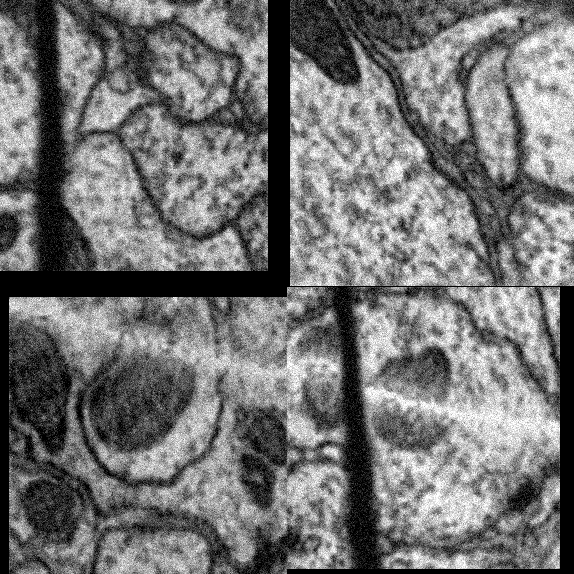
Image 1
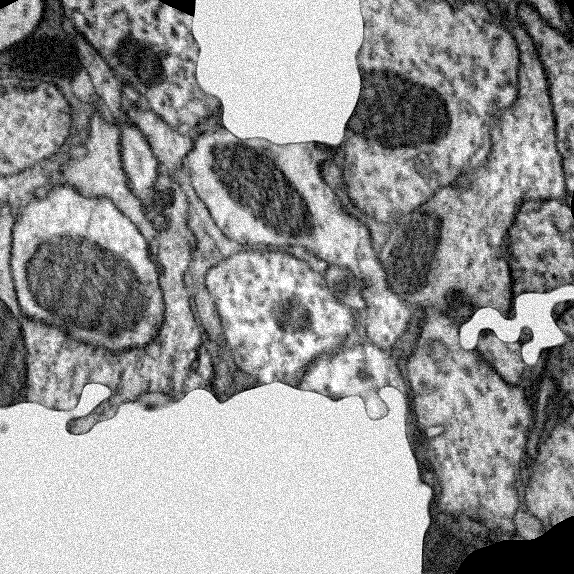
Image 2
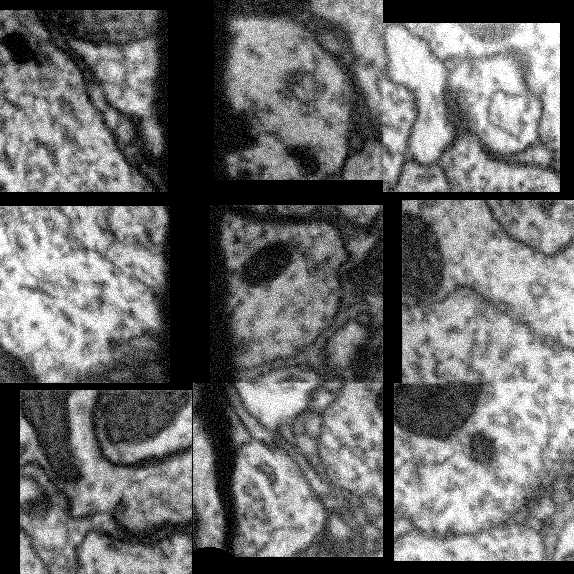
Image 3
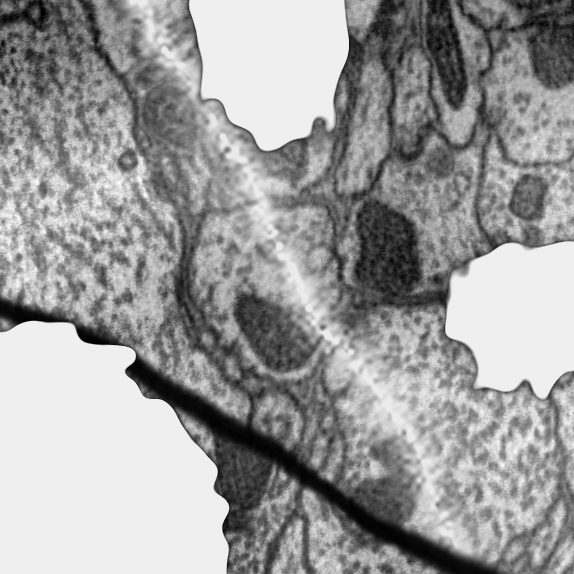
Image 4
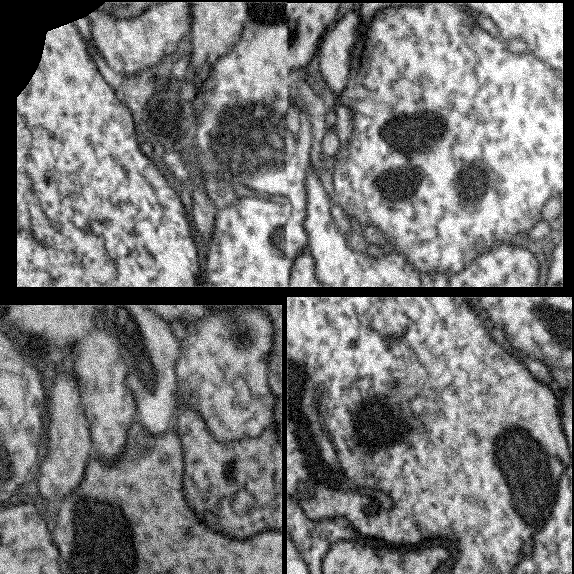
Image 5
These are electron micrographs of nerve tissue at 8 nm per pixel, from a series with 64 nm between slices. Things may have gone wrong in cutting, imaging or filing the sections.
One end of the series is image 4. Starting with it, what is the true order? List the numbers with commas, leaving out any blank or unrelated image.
4, 5, 3, 1, 2

